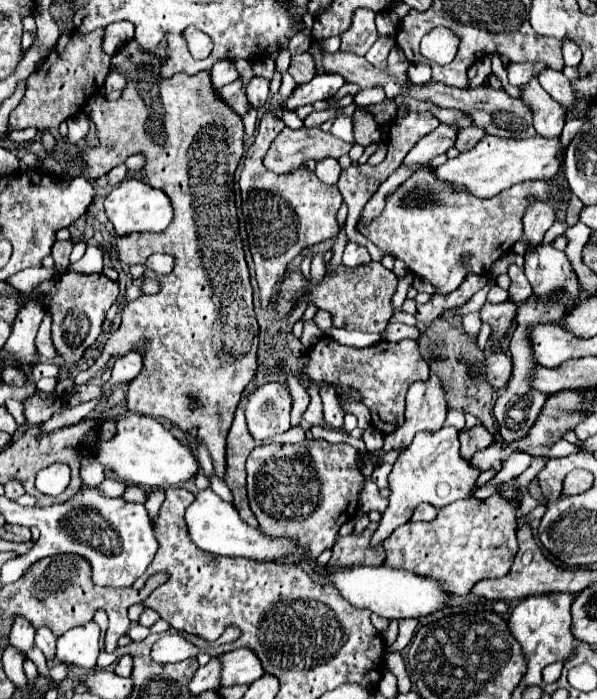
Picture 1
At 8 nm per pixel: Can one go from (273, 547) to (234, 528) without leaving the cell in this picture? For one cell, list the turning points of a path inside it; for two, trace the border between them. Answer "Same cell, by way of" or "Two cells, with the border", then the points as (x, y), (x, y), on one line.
Same cell, by way of (255, 536)

